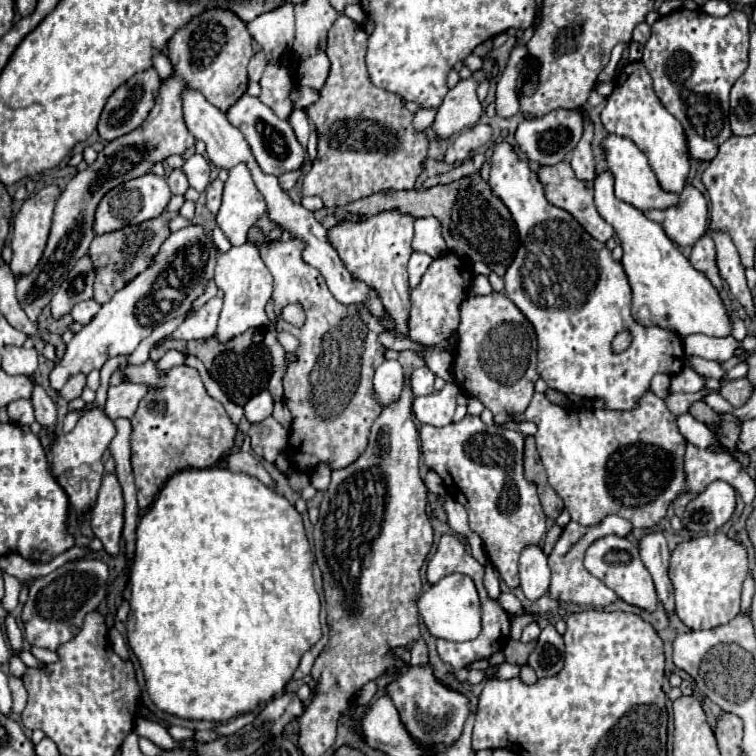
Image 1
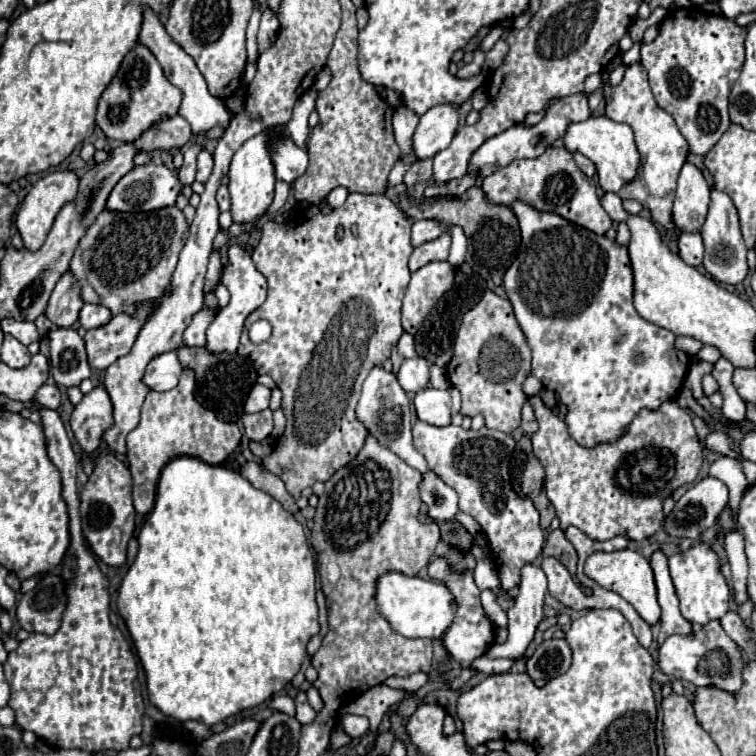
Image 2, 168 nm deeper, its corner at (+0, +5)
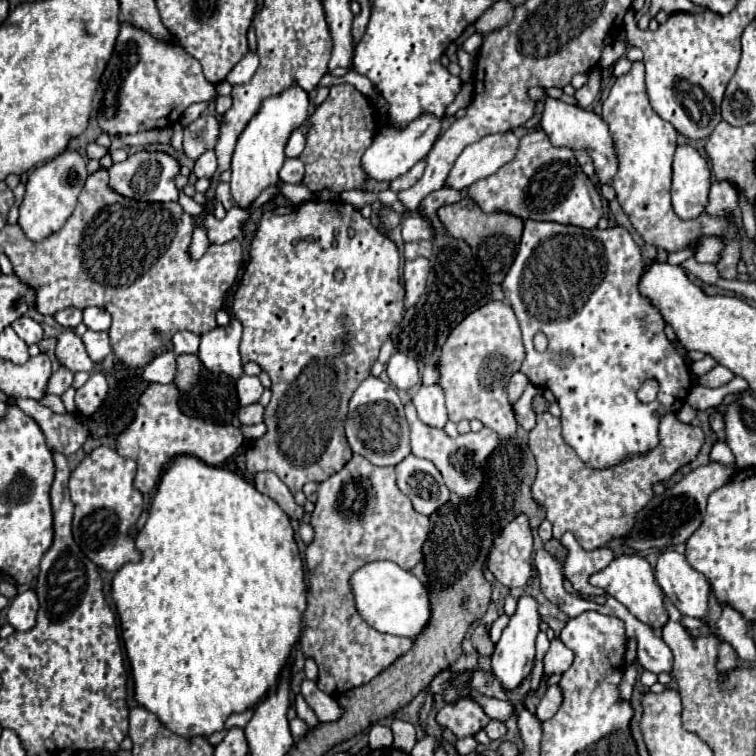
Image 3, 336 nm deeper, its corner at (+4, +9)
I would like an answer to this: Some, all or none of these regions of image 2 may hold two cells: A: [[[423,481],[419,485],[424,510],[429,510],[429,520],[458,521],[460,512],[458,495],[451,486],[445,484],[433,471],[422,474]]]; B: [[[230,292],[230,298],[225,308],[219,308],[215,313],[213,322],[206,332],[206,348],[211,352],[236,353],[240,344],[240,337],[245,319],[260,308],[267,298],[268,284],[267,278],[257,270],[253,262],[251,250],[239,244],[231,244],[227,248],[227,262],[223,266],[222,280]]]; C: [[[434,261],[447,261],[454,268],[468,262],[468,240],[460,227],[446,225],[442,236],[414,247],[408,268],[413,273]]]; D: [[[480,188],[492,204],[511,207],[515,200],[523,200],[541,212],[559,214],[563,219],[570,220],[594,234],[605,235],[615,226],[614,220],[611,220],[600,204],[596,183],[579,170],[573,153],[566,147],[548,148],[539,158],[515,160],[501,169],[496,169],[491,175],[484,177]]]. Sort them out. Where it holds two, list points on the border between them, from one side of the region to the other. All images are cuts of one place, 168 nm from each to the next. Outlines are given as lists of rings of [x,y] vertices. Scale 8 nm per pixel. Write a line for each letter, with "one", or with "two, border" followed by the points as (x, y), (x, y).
A: one
B: one
C: two, border (446, 231), (451, 234), (450, 248), (446, 260)
D: one

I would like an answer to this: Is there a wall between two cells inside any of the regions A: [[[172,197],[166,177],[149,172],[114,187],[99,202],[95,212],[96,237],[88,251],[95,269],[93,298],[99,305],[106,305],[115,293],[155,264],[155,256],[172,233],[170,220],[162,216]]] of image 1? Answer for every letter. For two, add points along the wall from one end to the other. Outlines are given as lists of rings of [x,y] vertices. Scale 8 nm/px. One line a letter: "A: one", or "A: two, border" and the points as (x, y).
A: two, border (161, 216), (148, 218), (136, 224), (128, 224), (121, 228), (96, 235)

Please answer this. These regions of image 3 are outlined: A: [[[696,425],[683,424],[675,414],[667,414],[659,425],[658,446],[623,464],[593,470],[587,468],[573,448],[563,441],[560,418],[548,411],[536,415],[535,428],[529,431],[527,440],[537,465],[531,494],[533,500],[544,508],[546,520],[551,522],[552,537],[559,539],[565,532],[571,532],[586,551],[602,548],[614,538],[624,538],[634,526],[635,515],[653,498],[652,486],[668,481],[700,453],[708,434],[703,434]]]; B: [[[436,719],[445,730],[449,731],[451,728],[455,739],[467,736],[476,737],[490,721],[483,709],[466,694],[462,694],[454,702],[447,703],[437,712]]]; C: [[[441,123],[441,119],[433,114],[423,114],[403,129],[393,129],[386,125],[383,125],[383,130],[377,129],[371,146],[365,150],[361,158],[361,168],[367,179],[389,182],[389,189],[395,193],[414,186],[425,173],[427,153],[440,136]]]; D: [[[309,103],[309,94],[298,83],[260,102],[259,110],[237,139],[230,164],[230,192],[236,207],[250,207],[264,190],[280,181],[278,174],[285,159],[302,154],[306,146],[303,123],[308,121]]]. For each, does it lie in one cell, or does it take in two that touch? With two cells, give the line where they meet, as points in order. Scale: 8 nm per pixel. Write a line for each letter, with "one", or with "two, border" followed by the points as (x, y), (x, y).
A: one
B: one
C: two, border (425, 158), (421, 158), (405, 173), (396, 177), (390, 183)
D: two, border (302, 128), (297, 128), (286, 141), (284, 148), (284, 155), (286, 157)

